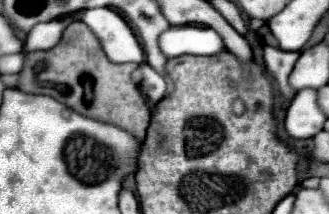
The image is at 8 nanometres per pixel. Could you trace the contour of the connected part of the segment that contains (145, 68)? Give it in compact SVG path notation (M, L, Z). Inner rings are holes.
M142 62L138 66L140 74L142 74L142 80L140 80L140 88L142 88L142 94L148 98L148 104L156 104L158 100L164 98L164 92L166 92L166 82L164 78L154 72L146 62Z

